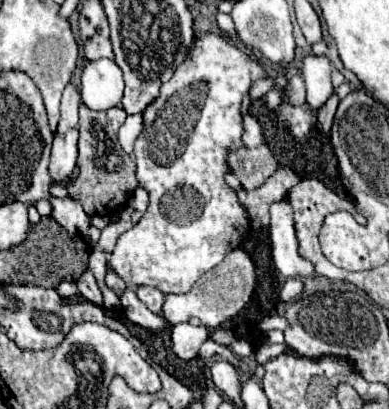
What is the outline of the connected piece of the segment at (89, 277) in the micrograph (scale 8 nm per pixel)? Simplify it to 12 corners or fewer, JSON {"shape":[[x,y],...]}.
{"shape":[[92,271],[78,279],[78,291],[86,301],[102,307],[102,293]]}

